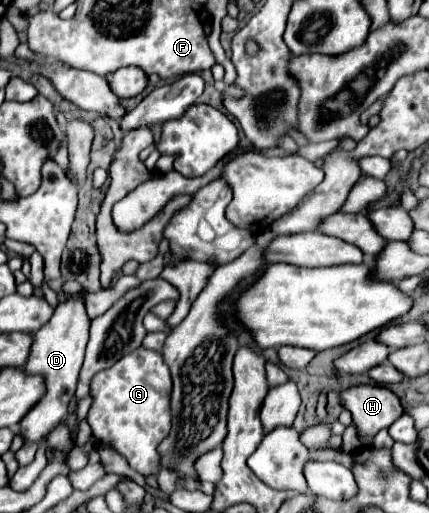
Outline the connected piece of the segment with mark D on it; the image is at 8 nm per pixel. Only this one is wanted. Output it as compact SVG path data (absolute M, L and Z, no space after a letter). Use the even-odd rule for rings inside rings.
M68 298L68 302L58 304L54 310L54 316L48 324L44 324L34 334L34 344L28 356L28 362L24 366L26 374L38 374L46 382L46 394L30 408L30 412L20 420L18 436L24 438L26 444L36 444L48 438L48 434L60 426L64 416L68 414L68 404L76 390L76 378L80 372L80 366L84 362L84 348L88 342L88 326L90 318L84 310L84 302L80 298Z

